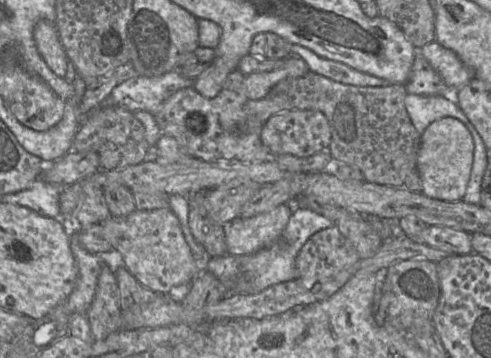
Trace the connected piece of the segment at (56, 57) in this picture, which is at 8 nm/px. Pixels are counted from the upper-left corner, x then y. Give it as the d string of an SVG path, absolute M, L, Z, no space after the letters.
M40 20L34 28L34 40L39 55L59 78L65 77L69 60L59 39L55 23Z

